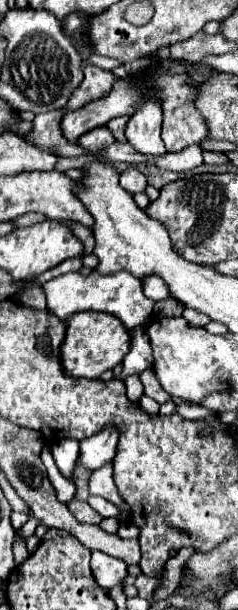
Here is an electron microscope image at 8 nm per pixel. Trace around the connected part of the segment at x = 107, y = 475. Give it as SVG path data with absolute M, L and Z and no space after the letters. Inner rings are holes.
M112 462L100 466L98 470L94 470L92 478L90 478L90 494L96 494L96 496L102 496L106 498L108 502L112 502L120 514L118 514L118 520L124 522L128 520L130 516L130 506L120 498L118 490L116 490L116 484L114 484L114 478L112 478Z

